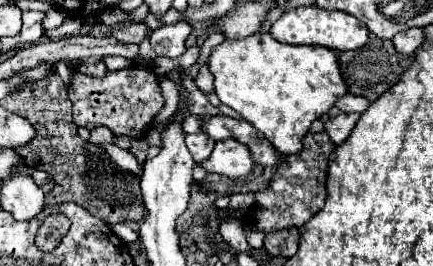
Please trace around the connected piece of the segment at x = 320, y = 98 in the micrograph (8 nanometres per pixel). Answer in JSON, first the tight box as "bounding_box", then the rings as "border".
{"bounding_box":[208,32,348,156],"border":[[[268,32],[248,36],[244,40],[224,40],[216,48],[212,48],[208,68],[214,76],[214,88],[220,102],[236,110],[284,156],[302,150],[302,138],[306,136],[310,124],[324,112],[328,112],[334,102],[348,92],[338,68],[336,54],[332,50],[326,50],[322,46],[282,44]]]}

